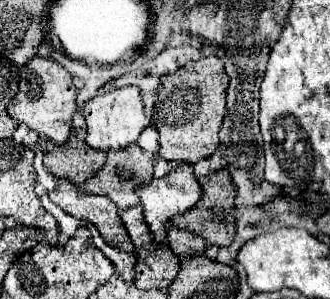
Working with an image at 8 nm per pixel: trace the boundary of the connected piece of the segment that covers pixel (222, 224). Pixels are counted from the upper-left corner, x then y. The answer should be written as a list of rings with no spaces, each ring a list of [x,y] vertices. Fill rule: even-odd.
[[[218,169],[208,177],[198,179],[202,185],[202,197],[200,201],[188,209],[184,215],[178,215],[172,219],[172,225],[192,231],[200,237],[206,239],[206,243],[216,245],[216,247],[230,247],[230,243],[236,239],[236,231],[238,231],[238,217],[240,213],[234,207],[234,199],[236,199],[236,187],[232,185],[230,173],[228,169]]]

